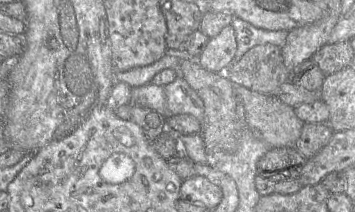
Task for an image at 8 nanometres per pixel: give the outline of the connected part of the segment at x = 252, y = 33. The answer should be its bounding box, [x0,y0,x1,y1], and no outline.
[223,17,289,75]

